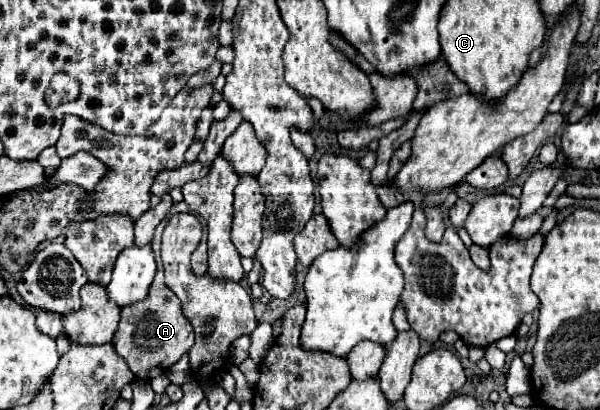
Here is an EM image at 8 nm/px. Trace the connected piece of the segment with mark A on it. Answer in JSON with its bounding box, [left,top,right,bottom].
[112,262,194,380]

